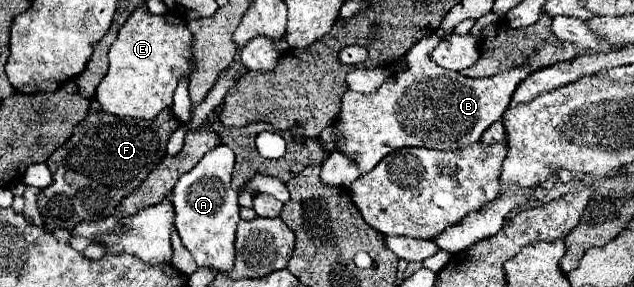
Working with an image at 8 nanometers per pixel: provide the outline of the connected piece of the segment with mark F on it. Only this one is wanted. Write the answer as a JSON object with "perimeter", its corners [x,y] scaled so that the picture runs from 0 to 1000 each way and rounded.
{"perimeter":[[[147,341],[134,418],[115,446],[115,474],[71,564],[84,606],[84,641],[62,676],[62,732],[71,767],[71,801],[115,801],[128,767],[175,753],[188,704],[203,683],[257,557],[263,537],[263,488],[282,439],[285,425],[270,369],[244,418],[203,418],[166,397]]]}

